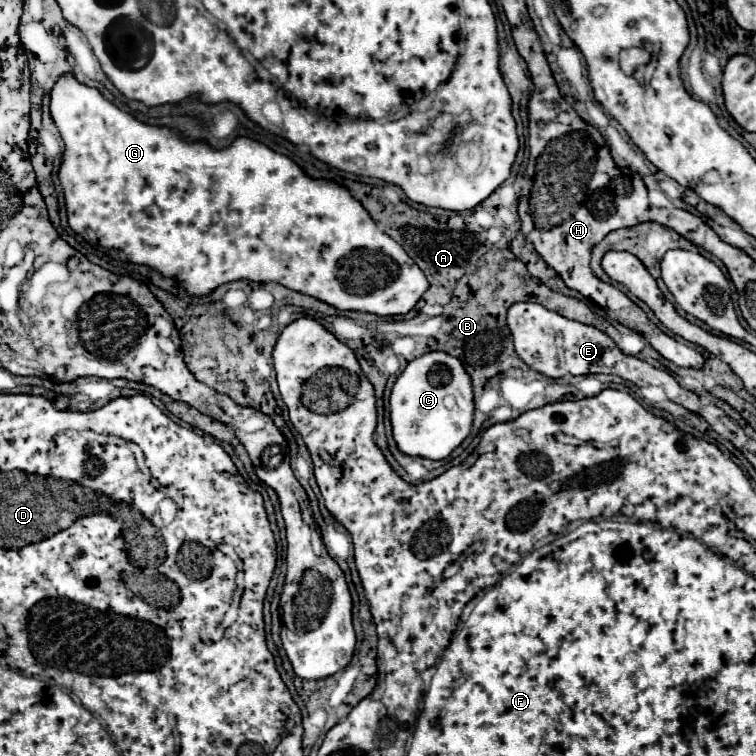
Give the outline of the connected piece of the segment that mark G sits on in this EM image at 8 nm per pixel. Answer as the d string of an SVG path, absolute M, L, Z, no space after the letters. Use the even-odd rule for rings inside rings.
M59 78L55 82L51 90L51 116L65 142L65 156L63 156L63 164L59 170L59 180L65 192L65 208L67 208L69 226L89 244L97 246L99 242L99 248L109 252L117 260L147 264L159 270L163 276L177 278L189 294L205 296L207 292L215 290L217 286L225 282L247 278L255 282L283 284L291 290L323 300L339 310L361 310L361 312L371 312L377 316L395 316L395 314L407 314L411 308L415 308L415 304L421 300L421 296L429 288L429 282L425 274L421 272L421 268L407 256L407 252L393 238L389 238L385 232L379 230L379 226L369 218L369 214L365 214L365 208L349 194L349 190L345 190L343 186L335 182L309 178L293 160L279 156L277 152L269 150L265 144L259 144L249 138L237 138L229 148L213 150L205 142L191 144L191 142L179 140L179 136L175 136L169 128L155 128L155 126L147 126L135 120L131 114L119 110L109 100L105 100L97 88L81 86L75 78Z

